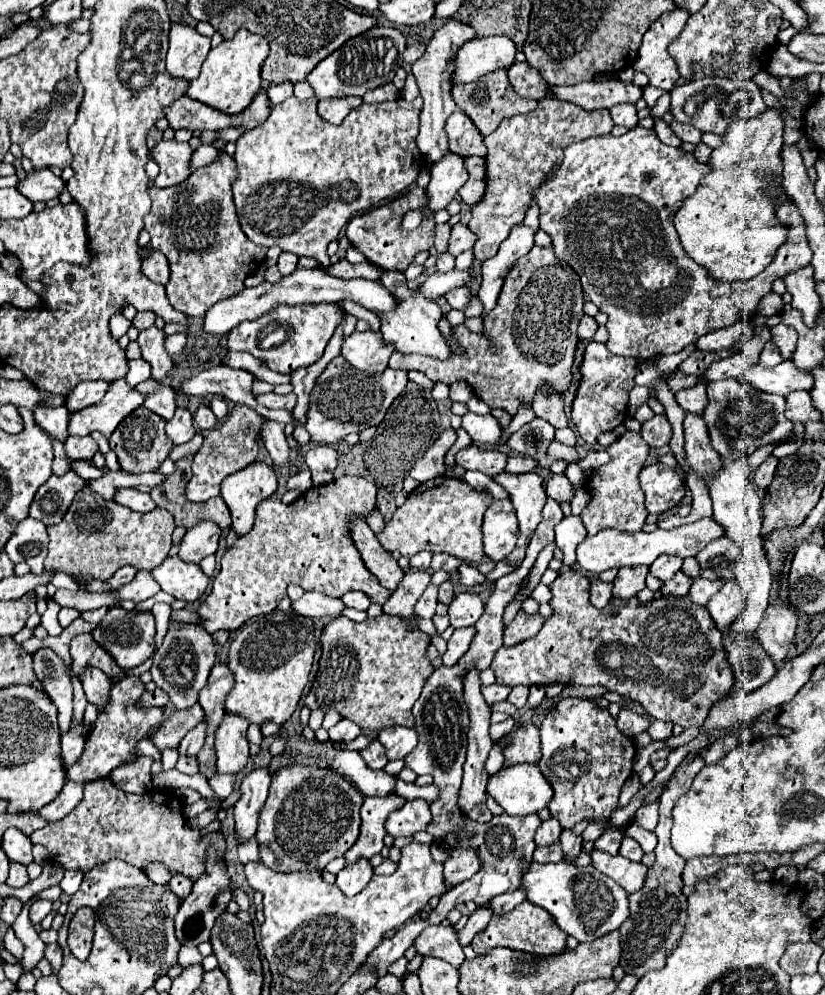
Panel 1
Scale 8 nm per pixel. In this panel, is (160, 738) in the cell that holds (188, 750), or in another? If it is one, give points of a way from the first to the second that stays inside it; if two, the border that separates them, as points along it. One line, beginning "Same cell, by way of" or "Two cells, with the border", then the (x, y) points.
Two cells, with the border (177, 749), (182, 739), (190, 732), (190, 729), (193, 729), (200, 721), (204, 720)

